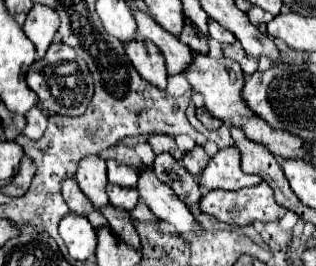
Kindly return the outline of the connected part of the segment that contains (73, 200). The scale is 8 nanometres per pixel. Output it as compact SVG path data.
M68 178L66 182L62 182L62 196L64 196L68 208L74 214L80 214L80 216L88 218L94 228L100 228L102 226L102 218L104 216L98 214L98 210L94 210L94 206L90 206L90 200L84 198L84 194L78 188L78 184L74 182L74 178Z

